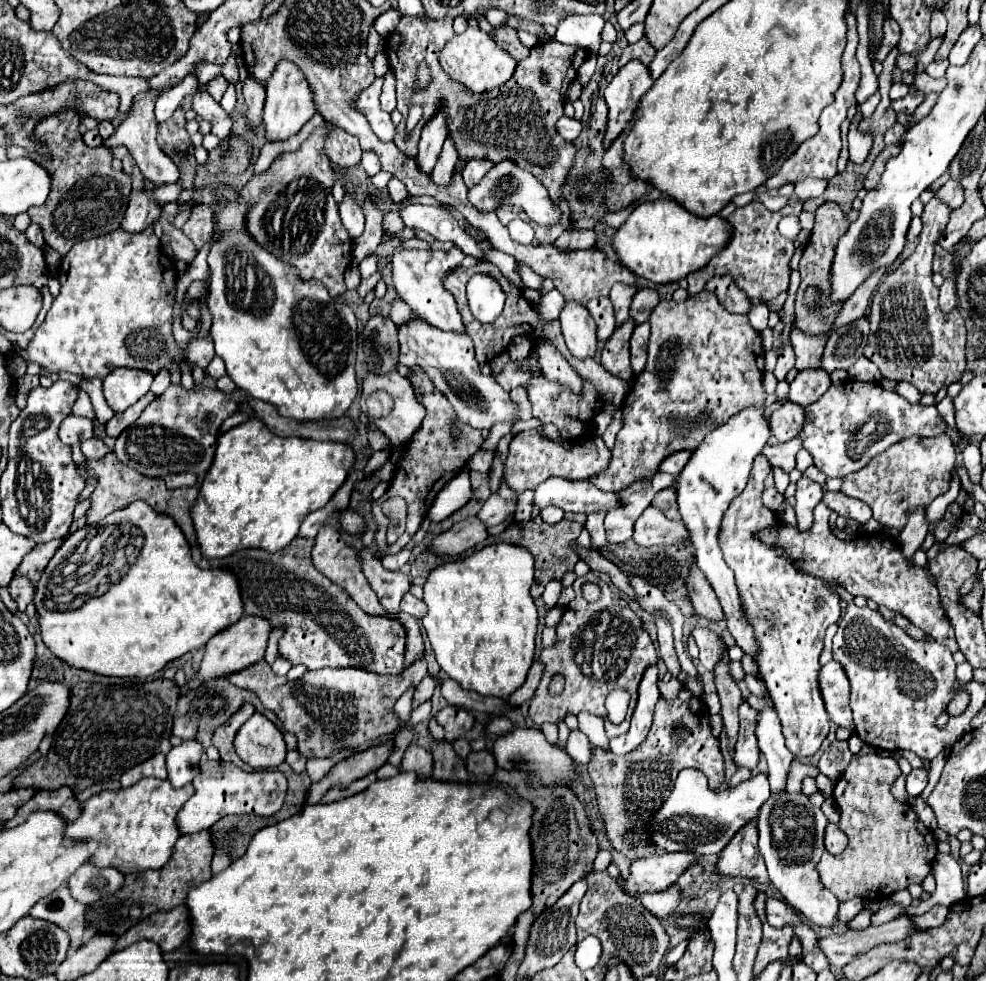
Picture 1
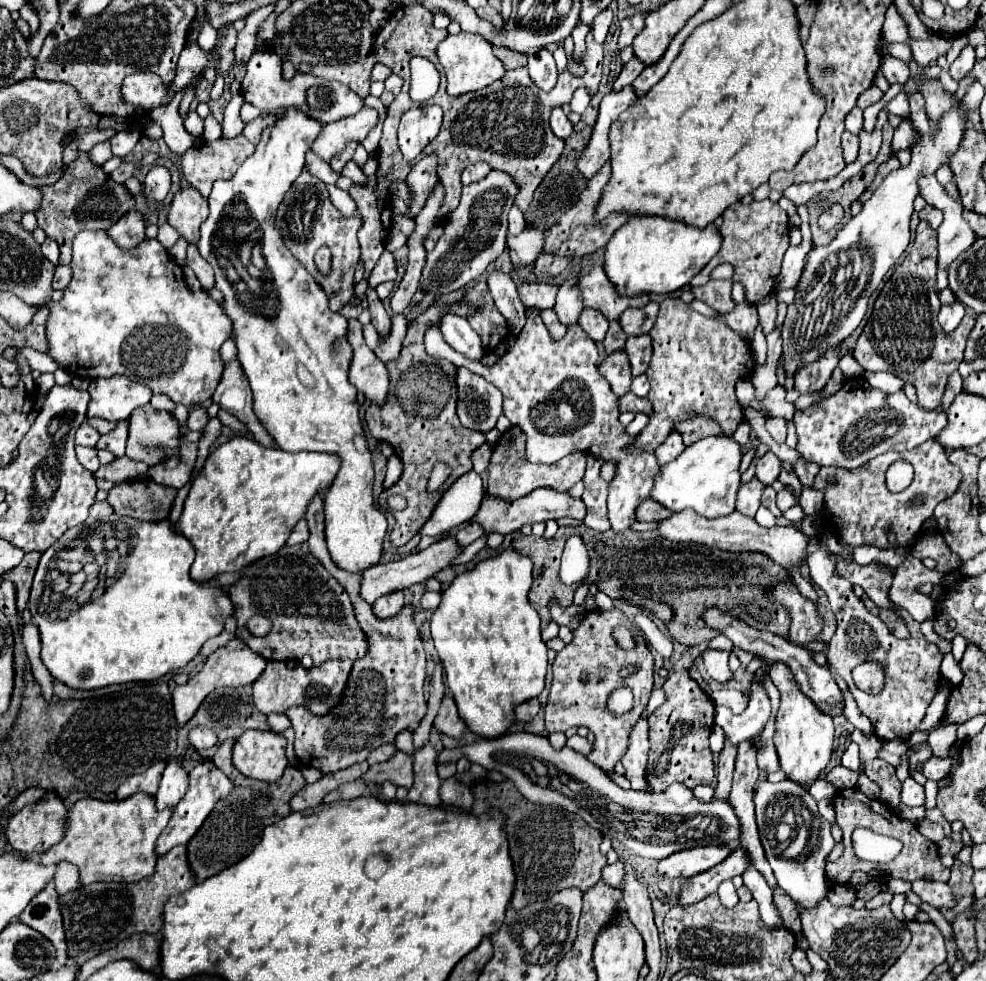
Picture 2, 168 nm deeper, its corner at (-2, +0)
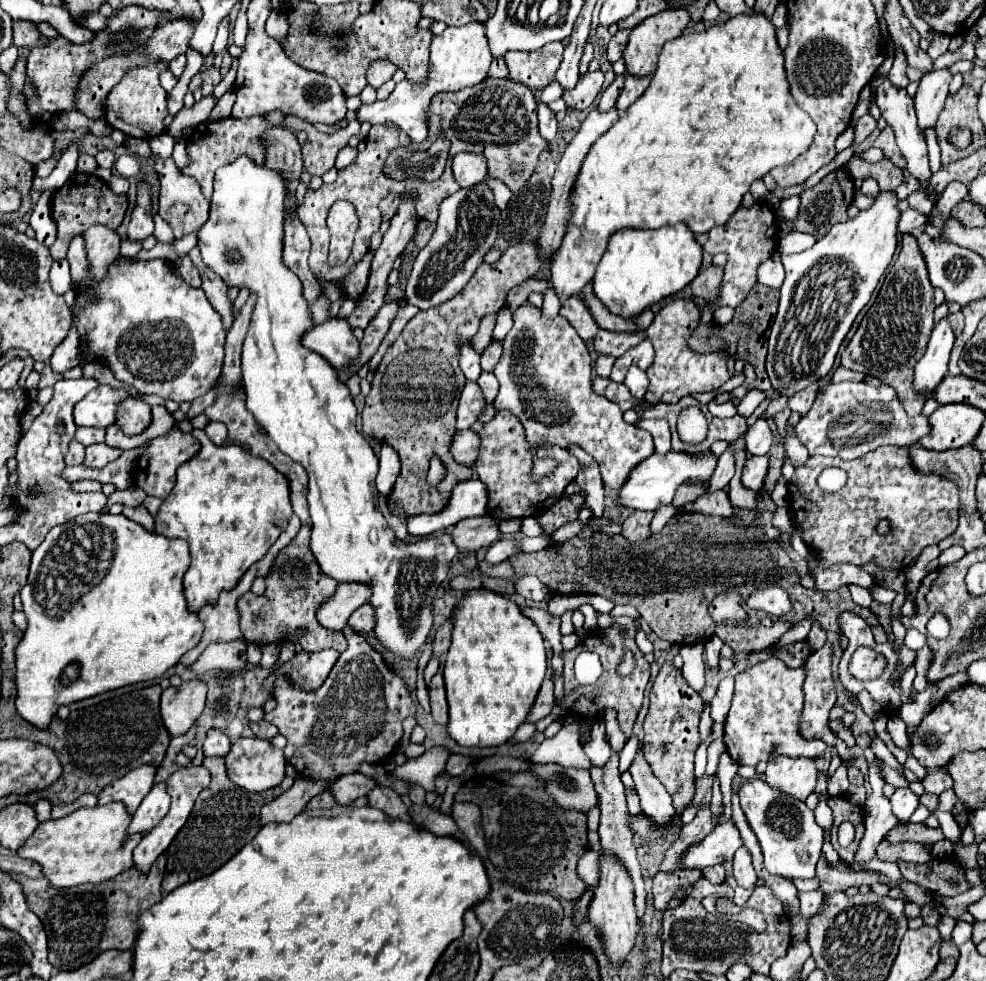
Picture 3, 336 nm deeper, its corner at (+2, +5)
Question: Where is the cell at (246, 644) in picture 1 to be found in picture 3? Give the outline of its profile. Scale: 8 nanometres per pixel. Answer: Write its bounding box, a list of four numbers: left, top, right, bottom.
[161,681,207,737]

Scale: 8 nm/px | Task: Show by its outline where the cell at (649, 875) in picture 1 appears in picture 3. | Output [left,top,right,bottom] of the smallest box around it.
[681,821,743,869]

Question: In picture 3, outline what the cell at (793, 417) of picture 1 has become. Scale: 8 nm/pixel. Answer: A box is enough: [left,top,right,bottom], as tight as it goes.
[745,417,773,455]

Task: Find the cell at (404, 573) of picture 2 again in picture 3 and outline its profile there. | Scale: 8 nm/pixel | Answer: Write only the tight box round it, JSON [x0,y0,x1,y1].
[317,583,371,631]

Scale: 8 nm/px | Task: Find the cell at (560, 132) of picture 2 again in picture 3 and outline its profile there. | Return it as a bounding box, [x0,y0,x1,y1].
[539,103,557,141]

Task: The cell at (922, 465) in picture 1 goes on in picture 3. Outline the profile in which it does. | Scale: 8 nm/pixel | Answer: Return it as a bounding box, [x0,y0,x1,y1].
[787,447,959,571]

